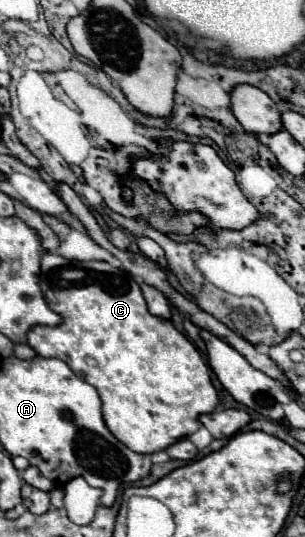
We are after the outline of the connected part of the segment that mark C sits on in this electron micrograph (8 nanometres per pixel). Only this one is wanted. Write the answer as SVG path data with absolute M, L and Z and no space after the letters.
M46 252L40 258L40 290L50 310L62 316L62 324L54 328L34 326L26 334L26 344L42 358L64 360L80 380L98 390L104 424L124 446L140 454L160 452L192 436L200 428L198 416L216 408L218 396L210 380L208 364L170 320L156 318L148 312L142 290L132 274L108 262L70 262L58 254Z

